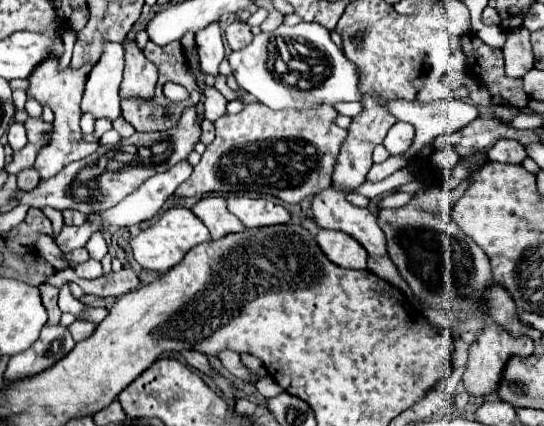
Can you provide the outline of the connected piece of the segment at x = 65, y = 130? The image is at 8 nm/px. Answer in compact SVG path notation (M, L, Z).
M46 57L42 59L36 69L32 71L32 75L28 77L28 89L26 89L26 97L28 99L36 99L40 105L46 105L54 111L54 139L50 145L42 147L38 157L36 157L36 169L40 171L40 175L52 177L56 173L60 173L70 161L78 161L82 157L88 157L90 153L96 151L94 145L86 145L82 141L82 131L80 131L80 97L82 97L82 89L88 77L88 71L92 69L90 63L84 63L80 69L72 69L70 65L66 69L60 69L60 57Z

